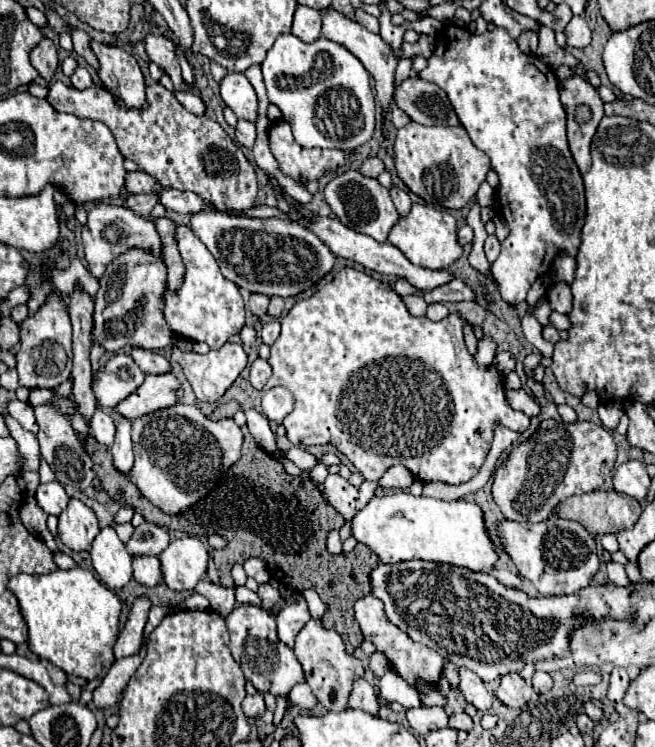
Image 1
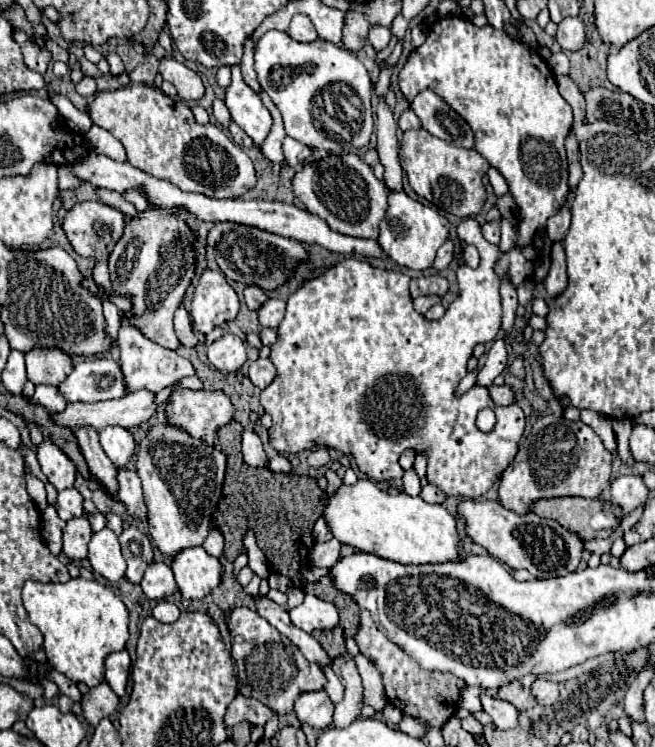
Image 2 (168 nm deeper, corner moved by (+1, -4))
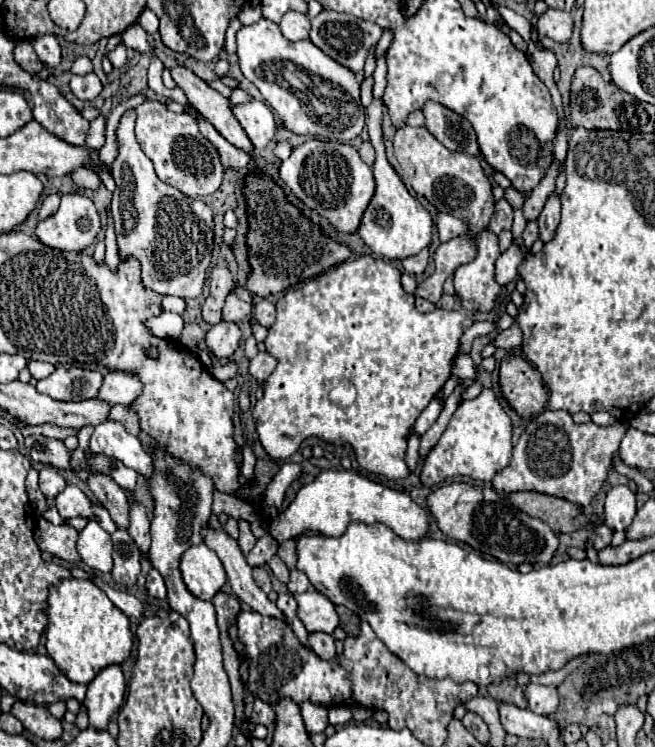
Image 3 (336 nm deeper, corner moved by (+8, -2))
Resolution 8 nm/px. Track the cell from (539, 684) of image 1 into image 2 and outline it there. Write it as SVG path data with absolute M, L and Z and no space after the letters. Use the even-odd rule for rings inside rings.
M536 678L536 682L532 684L532 694L538 700L538 704L542 704L542 706L550 706L550 704L556 704L560 700L558 684L548 682L544 678Z

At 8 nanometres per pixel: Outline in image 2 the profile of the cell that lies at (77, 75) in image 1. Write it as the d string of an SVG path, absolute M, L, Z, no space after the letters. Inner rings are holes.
M84 76L78 84L76 84L76 92L82 94L82 96L90 96L90 94L96 94L96 80L90 78L90 76Z

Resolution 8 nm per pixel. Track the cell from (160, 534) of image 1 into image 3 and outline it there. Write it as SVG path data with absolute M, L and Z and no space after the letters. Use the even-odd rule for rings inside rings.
M117 528L113 534L113 580L121 586L133 586L141 572L141 550L125 528Z

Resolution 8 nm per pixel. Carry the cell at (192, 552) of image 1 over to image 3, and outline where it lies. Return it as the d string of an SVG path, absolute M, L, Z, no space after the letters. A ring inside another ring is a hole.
M205 544L191 546L181 556L181 578L187 590L201 600L211 600L227 580L219 556Z

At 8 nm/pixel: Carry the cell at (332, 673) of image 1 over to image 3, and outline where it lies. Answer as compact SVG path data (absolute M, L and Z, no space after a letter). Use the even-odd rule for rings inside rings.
M211 526L203 528L203 542L217 552L219 560L225 566L227 572L227 580L231 584L231 590L235 592L235 596L245 602L251 610L259 612L261 616L269 616L269 618L277 618L285 624L289 624L287 616L277 608L275 602L271 602L267 598L267 594L253 582L251 576L251 568L245 562L245 556L241 554L237 542L233 538L229 538L227 532L217 532Z

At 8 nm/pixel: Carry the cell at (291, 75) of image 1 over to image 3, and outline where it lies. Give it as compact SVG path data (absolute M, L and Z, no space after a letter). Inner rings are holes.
M261 18L237 32L237 56L243 76L259 88L287 130L327 142L349 142L365 128L365 108L359 100L355 72L327 56L311 40L289 42L275 22Z

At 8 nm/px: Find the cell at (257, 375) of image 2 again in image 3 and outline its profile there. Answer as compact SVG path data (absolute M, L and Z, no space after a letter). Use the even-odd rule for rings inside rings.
M259 352L259 354L249 362L249 374L261 384L261 382L265 382L265 380L271 376L271 372L275 370L275 366L277 366L275 358L271 358L267 352Z

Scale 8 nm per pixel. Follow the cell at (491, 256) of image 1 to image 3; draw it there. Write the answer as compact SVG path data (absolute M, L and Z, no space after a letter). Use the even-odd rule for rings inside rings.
M499 200L495 204L495 214L491 216L489 230L493 234L499 234L501 230L509 230L513 224L513 208L507 204L507 200Z

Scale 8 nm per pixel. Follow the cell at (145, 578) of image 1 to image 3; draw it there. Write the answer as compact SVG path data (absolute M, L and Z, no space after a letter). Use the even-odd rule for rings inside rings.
M151 568L151 572L147 574L147 582L145 582L145 588L147 588L147 594L153 596L153 598L159 598L159 600L165 600L167 596L167 590L165 590L165 582L163 582L163 576Z

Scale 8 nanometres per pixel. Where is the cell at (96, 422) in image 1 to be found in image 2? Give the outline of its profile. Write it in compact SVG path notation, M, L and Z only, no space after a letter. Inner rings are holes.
M106 426L100 432L100 444L106 452L106 456L116 464L116 466L126 466L136 452L136 440L134 436L122 428L122 426Z

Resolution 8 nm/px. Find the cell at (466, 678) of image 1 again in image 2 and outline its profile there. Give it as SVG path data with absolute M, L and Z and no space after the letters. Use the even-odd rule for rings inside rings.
M482 694L482 706L484 706L484 712L488 712L496 724L496 728L500 730L510 730L510 728L516 728L518 726L518 710L506 702L506 700L498 700L498 698L492 698L488 694Z

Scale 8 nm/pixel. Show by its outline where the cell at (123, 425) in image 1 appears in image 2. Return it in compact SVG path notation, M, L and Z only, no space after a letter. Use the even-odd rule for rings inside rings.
M120 468L118 470L118 484L120 484L118 500L126 506L128 516L132 516L134 520L148 520L148 508L144 502L144 492L142 492L140 478L136 476L136 472Z

